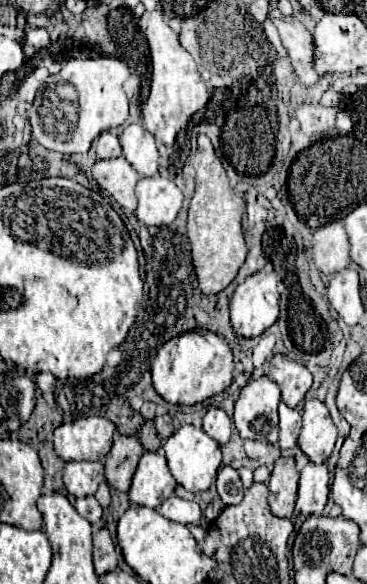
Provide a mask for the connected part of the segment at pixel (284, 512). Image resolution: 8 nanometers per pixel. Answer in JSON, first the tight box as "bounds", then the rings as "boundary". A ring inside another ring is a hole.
{"bounds":[269,457,299,517],"boundary":[[[279,457],[269,479],[269,507],[275,517],[291,517],[297,499],[299,473],[293,457]]]}

